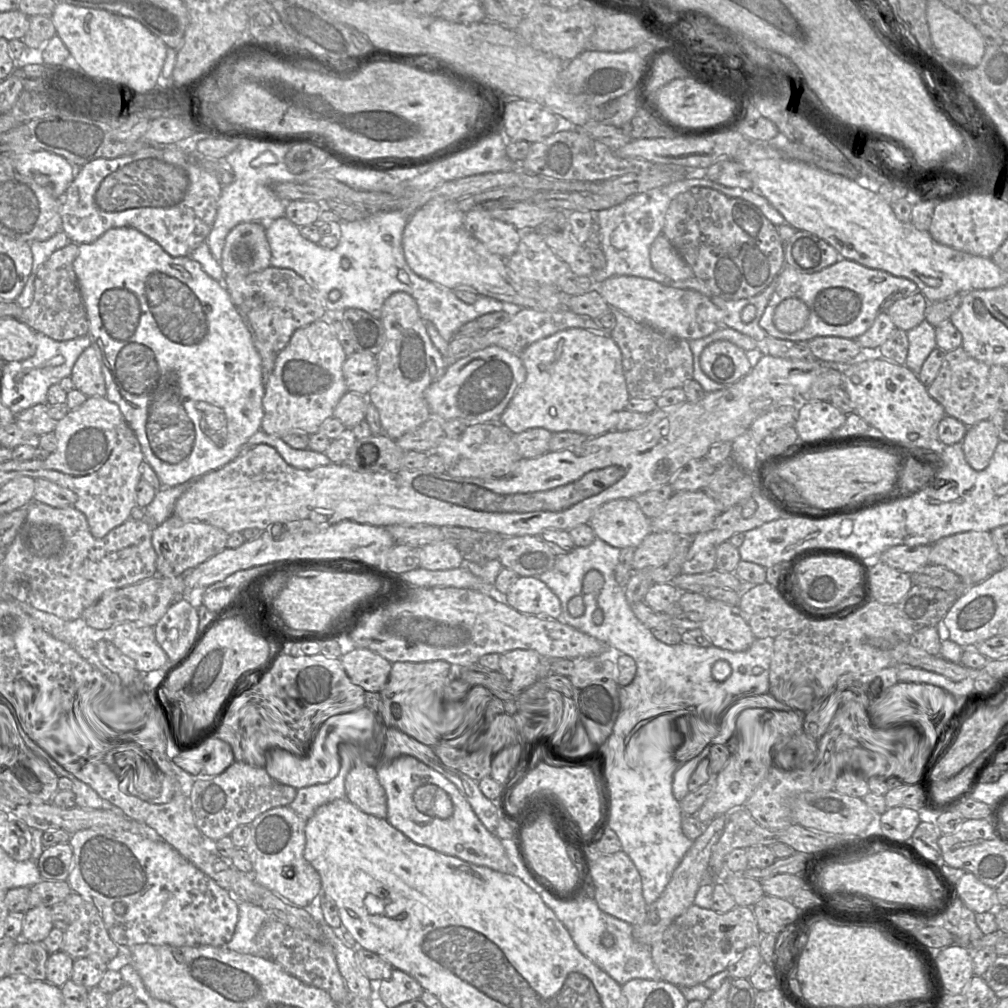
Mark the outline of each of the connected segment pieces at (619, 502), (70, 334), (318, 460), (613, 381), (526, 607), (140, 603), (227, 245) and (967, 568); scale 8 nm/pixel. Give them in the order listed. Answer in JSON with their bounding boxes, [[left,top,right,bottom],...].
[[589,499,651,549],[19,242,89,341],[246,429,332,470],[497,328,630,437],[506,577,561,619],[82,576,185,630],[220,222,270,276],[929,532,1004,586]]

